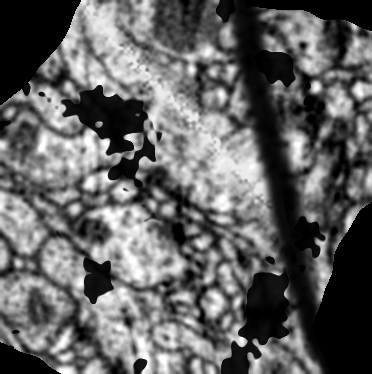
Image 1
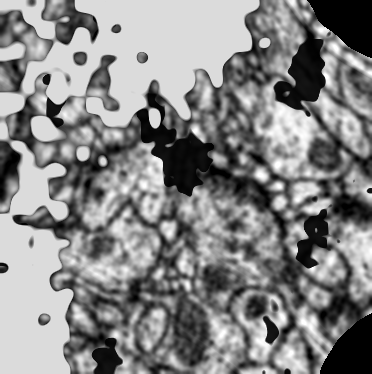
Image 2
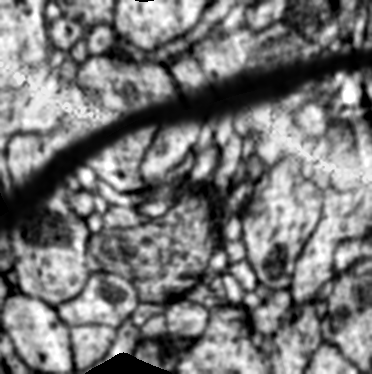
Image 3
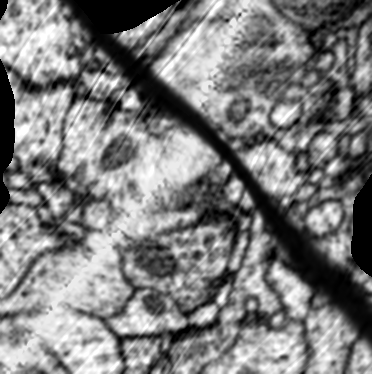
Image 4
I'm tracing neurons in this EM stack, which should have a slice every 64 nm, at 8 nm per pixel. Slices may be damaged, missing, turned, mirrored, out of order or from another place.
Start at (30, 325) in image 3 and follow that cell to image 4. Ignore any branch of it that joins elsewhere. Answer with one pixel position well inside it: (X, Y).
(91, 351)

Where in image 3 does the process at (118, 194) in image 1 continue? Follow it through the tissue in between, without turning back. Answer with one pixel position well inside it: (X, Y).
(241, 269)

